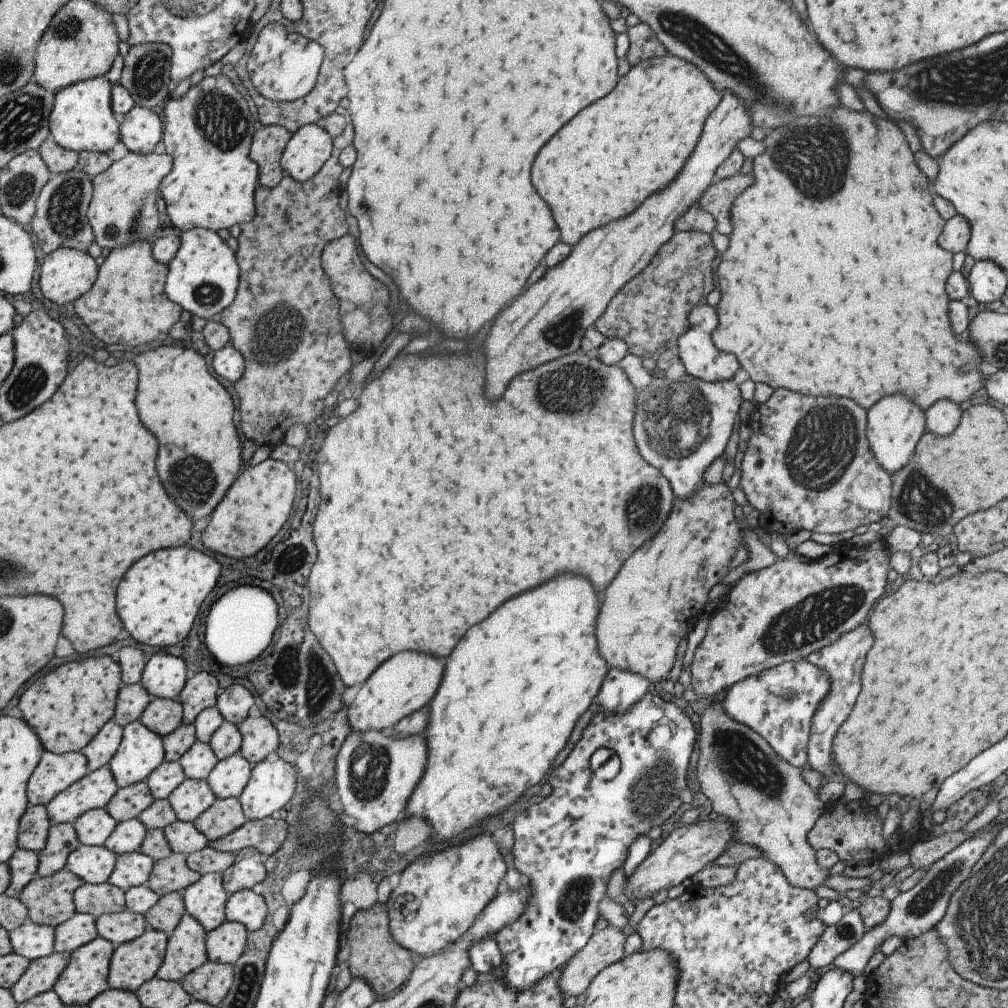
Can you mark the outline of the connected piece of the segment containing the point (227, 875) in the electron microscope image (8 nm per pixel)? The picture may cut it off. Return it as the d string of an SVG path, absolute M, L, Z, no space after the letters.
M255 849L238 850L234 861L222 873L222 885L230 895L241 889L253 889L266 875L264 856Z

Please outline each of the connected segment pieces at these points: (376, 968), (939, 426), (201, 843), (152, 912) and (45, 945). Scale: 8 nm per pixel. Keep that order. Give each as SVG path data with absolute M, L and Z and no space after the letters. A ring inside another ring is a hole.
M375 902L369 908L356 910L350 918L344 934L346 943L351 948L347 959L351 979L364 978L372 986L374 998L376 994L388 993L397 988L410 976L415 961L413 954L395 942L391 936L386 904ZM351 922L353 922L353 926L351 926Z
M937 400L925 412L925 431L943 436L951 434L958 425L961 411L957 403L951 400Z
M173 821L162 828L170 852L184 856L201 850L208 844L206 838L193 826L192 822Z
M175 891L160 896L142 915L149 928L170 934L183 913L181 892Z
M28 920L8 931L8 939L13 953L34 961L53 951L54 928L31 923Z

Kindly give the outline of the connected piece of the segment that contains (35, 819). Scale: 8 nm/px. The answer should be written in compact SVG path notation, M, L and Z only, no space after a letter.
M27 805L18 820L17 846L38 853L43 850L50 820L44 805Z

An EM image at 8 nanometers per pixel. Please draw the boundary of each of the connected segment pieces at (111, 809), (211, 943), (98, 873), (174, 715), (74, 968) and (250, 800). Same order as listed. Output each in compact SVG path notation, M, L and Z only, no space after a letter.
M143 780L117 789L104 808L116 823L120 823L132 818L137 819L138 814L143 812L153 800L154 798Z
M224 920L217 928L205 933L206 957L211 962L233 965L245 948L247 933L242 924Z
M81 845L67 855L63 868L78 876L83 883L97 884L108 880L116 854L103 845Z
M151 698L138 721L157 736L164 737L182 724L182 706L175 699Z
M95 937L87 944L70 952L68 963L52 986L64 1006L87 1005L92 998L108 988L106 978L114 947L109 941Z
M263 759L252 765L249 778L237 798L246 820L254 821L276 815L279 809L291 798L295 788L295 779L295 768L282 759L274 762Z

